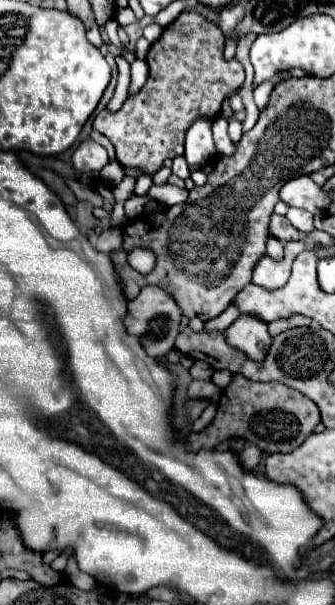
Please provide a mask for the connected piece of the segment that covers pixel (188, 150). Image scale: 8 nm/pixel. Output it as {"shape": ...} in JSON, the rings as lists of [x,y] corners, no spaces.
{"shape":[[[201,117],[193,121],[185,137],[185,159],[189,165],[205,163],[215,157],[215,143],[213,143],[213,121],[217,117]]]}

